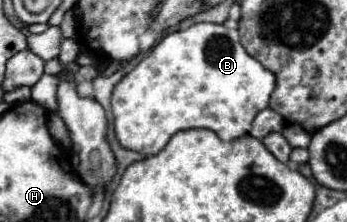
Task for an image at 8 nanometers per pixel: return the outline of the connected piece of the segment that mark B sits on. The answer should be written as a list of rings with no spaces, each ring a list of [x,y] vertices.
[[[196,23],[166,35],[114,87],[112,113],[116,139],[124,149],[156,155],[168,139],[184,129],[210,129],[222,141],[248,135],[254,117],[268,107],[276,75],[264,69],[240,45],[238,29]]]

